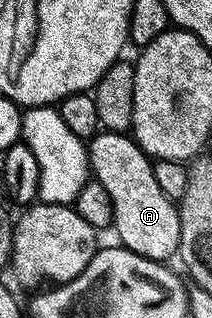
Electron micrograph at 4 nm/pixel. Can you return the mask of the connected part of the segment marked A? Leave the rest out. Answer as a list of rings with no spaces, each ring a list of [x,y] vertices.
[[[100,131],[91,138],[88,145],[88,160],[95,180],[108,192],[112,201],[114,214],[114,233],[120,236],[119,244],[143,257],[161,263],[167,262],[167,257],[175,258],[180,247],[180,211],[177,202],[167,197],[158,187],[158,179],[152,174],[152,161],[143,152],[131,136],[123,133]]]

